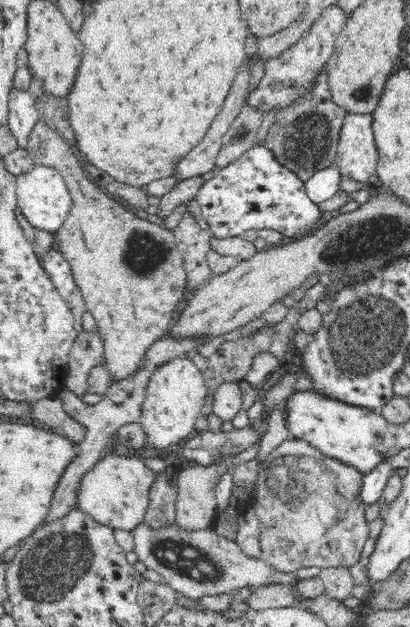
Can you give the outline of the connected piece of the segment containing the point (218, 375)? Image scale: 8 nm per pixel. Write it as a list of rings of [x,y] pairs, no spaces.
[[[306,295],[302,300],[296,302],[292,308],[289,308],[289,315],[272,327],[262,327],[251,336],[244,336],[236,342],[224,342],[217,350],[215,355],[210,356],[209,366],[203,370],[204,381],[206,382],[208,403],[213,401],[216,390],[224,382],[240,383],[246,379],[247,372],[252,368],[254,360],[258,354],[272,354],[277,360],[284,359],[288,352],[290,342],[289,331],[297,327],[297,321],[300,316],[310,308],[310,300],[306,300]]]

